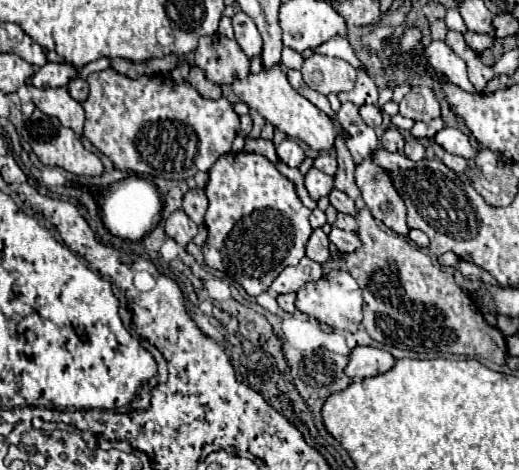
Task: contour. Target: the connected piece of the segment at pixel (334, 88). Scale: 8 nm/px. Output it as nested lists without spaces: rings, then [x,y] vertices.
[[[311,55],[309,59],[305,59],[301,75],[311,89],[323,95],[351,91],[357,81],[357,71],[351,63],[327,55]]]

